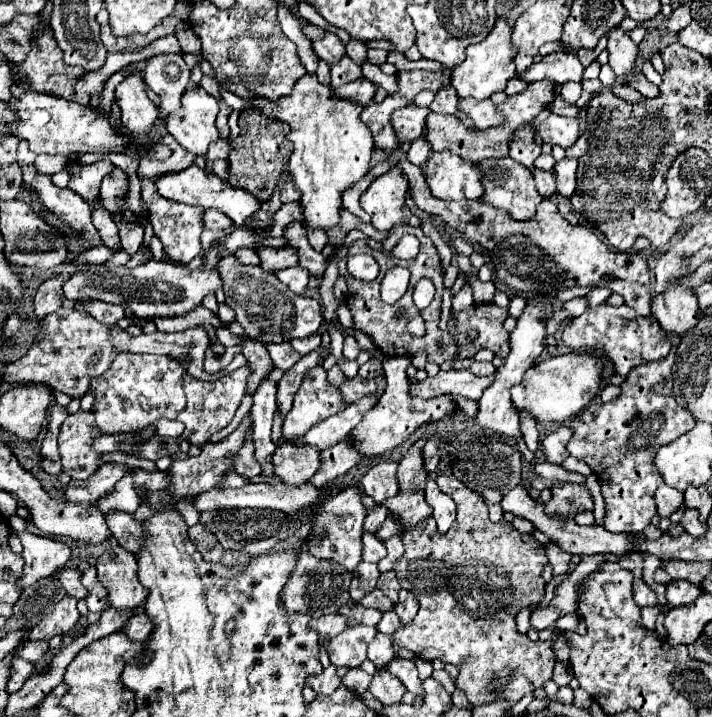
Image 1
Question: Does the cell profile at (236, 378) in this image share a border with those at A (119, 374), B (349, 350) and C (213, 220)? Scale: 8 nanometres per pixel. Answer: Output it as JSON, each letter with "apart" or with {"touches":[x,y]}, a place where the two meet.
{"A":{"touches":[185,394]},"B":"apart","C":"apart"}

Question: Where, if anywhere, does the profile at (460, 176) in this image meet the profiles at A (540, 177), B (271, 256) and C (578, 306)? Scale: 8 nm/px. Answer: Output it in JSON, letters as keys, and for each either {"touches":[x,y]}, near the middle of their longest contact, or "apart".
{"A":"apart","B":"apart","C":"apart"}

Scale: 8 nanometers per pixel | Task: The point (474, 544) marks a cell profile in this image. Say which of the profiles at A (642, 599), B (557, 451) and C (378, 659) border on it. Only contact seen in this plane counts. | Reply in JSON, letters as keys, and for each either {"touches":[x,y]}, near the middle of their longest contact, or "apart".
{"A":"apart","B":"apart","C":{"touches":[391,646]}}

